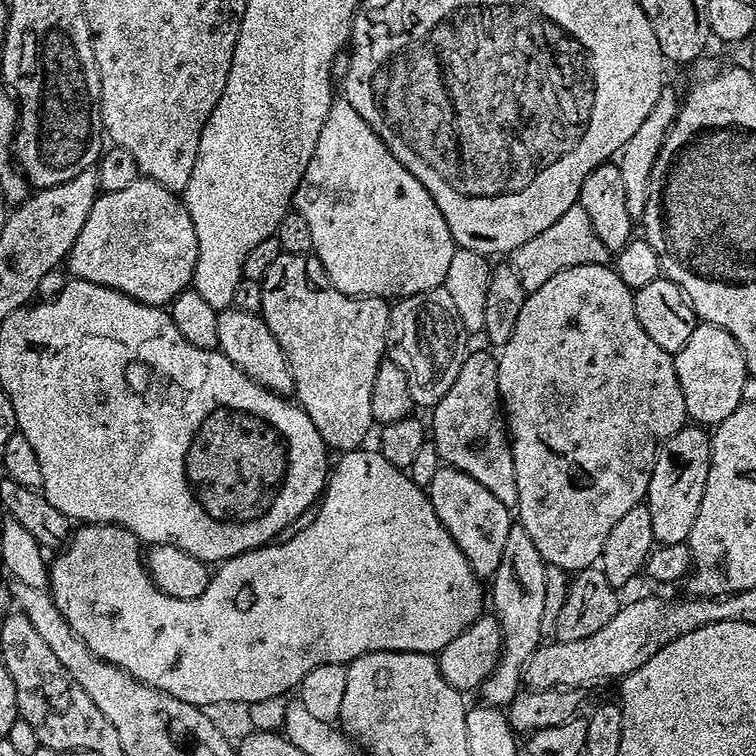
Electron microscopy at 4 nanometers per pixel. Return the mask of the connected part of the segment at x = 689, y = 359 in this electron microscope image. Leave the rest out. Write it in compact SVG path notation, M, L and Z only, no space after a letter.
M697 323L690 338L686 338L686 346L675 353L674 363L689 421L700 426L715 426L730 418L742 403L742 386L749 378L748 367L738 342L729 332L722 330L722 326Z

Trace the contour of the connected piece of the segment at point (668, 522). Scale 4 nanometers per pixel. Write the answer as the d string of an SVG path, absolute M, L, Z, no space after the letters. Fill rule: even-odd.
M700 426L679 428L657 448L654 466L648 476L646 497L657 545L683 544L687 541L694 518L698 518L698 506L702 506L711 449L709 433Z

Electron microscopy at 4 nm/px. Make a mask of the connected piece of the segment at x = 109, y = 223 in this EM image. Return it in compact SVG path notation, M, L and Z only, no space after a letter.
M137 178L134 182L130 182L130 186L126 186L123 190L100 192L97 195L94 206L90 210L90 218L86 218L86 226L82 226L82 234L78 234L71 252L68 253L66 268L72 271L71 275L77 280L89 280L95 284L113 288L130 298L134 298L139 304L148 304L152 308L164 308L171 305L173 298L191 285L192 275L196 269L197 262L198 234L194 234L194 222L190 222L190 214L184 209L183 199L177 193L166 190L158 182L147 178Z

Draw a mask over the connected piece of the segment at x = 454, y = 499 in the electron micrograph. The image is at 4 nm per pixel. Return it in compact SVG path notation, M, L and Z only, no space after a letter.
M439 468L434 478L430 478L426 491L434 506L434 514L438 514L438 522L442 522L458 550L462 550L473 572L477 577L491 578L498 570L507 534L514 523L513 513L505 504L498 502L498 498L494 498L486 486L474 482L474 478L462 474L456 468Z

